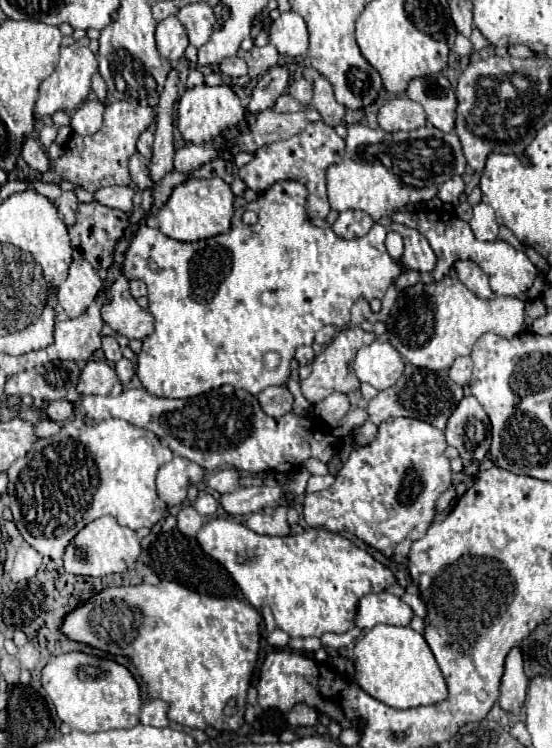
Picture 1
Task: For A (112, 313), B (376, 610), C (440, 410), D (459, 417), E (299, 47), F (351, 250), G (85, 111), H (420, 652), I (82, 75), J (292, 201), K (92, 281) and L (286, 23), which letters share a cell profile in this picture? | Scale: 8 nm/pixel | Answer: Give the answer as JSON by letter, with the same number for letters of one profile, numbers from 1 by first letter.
{"A":1,"B":2,"C":3,"D":4,"E":5,"F":6,"G":7,"H":8,"I":9,"J":6,"K":10,"L":5}

